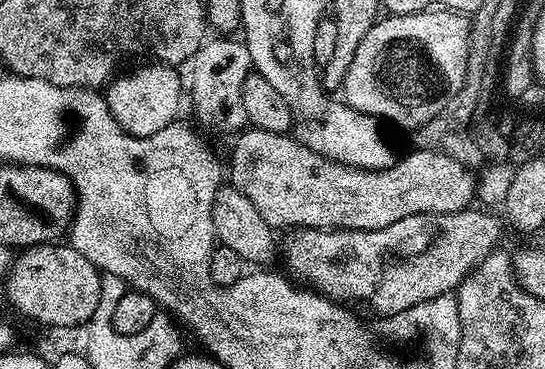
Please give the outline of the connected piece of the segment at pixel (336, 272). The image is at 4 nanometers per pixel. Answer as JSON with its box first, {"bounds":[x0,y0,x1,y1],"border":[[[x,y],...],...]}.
{"bounds":[282,209,500,317],"border":[[[465,209],[446,213],[445,215],[411,215],[402,217],[402,221],[394,221],[394,225],[386,225],[386,229],[370,229],[369,231],[319,231],[313,227],[302,227],[292,229],[287,232],[288,240],[282,243],[282,257],[284,253],[284,263],[300,279],[305,279],[309,288],[315,289],[319,294],[333,300],[345,301],[349,299],[352,303],[365,303],[372,311],[377,311],[380,317],[391,317],[410,309],[410,305],[418,305],[422,301],[430,301],[439,295],[447,295],[455,292],[456,288],[478,264],[487,257],[491,251],[497,250],[500,239],[500,223],[487,210],[472,211]]]}

